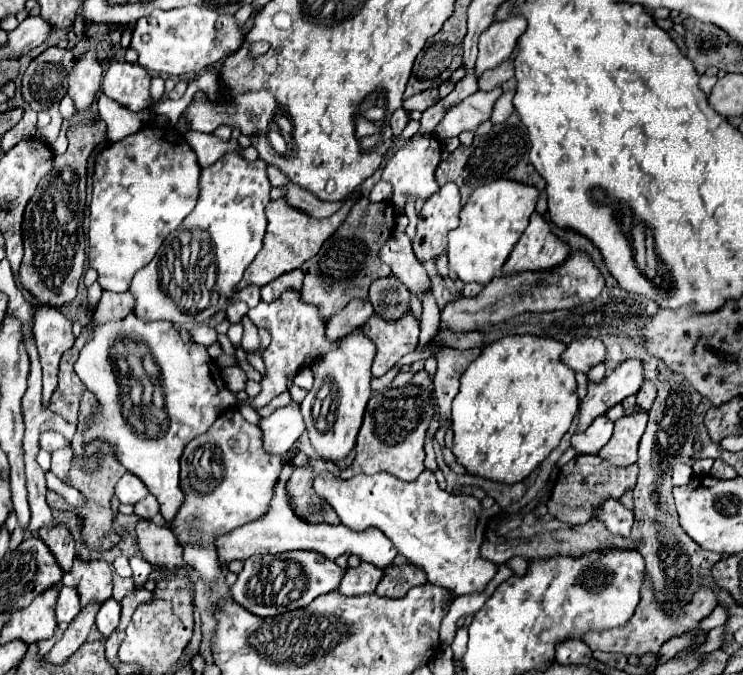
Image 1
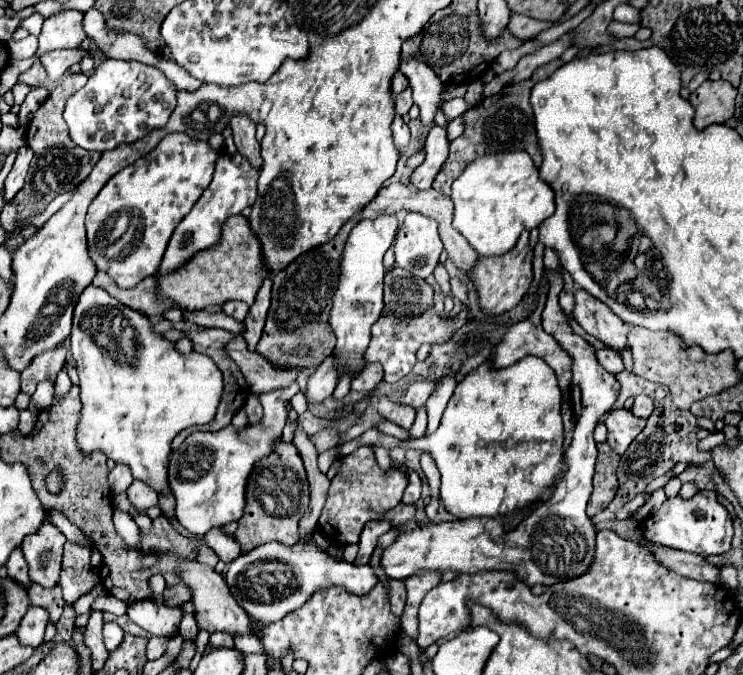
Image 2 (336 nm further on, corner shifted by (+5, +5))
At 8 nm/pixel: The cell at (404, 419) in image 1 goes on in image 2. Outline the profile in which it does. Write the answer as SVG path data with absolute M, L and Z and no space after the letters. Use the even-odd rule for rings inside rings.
M359 446L355 452L341 458L341 468L331 480L329 496L319 518L319 526L333 542L357 544L363 524L375 520L385 510L395 508L401 502L405 486L407 486L405 466L391 466L389 470L383 470L377 464L373 446Z

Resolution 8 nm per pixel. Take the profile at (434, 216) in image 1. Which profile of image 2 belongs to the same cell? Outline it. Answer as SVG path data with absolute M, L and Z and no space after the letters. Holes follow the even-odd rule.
M409 212L395 240L395 264L409 270L417 278L427 278L439 264L443 244L439 240L437 222L419 212Z

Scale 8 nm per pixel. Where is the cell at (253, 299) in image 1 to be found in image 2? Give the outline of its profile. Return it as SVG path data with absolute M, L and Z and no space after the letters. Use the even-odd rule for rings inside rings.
M231 300L231 302L225 302L225 304L223 304L223 312L225 312L225 314L229 314L229 316L233 316L235 320L239 320L239 322L241 322L241 320L247 316L249 306L247 306L245 302Z

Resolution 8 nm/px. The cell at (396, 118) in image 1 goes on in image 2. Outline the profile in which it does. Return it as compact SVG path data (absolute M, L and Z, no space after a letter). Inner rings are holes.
M407 88L405 92L401 92L395 100L395 112L399 116L405 116L409 112L409 108L413 106L413 100L411 100L411 88Z

